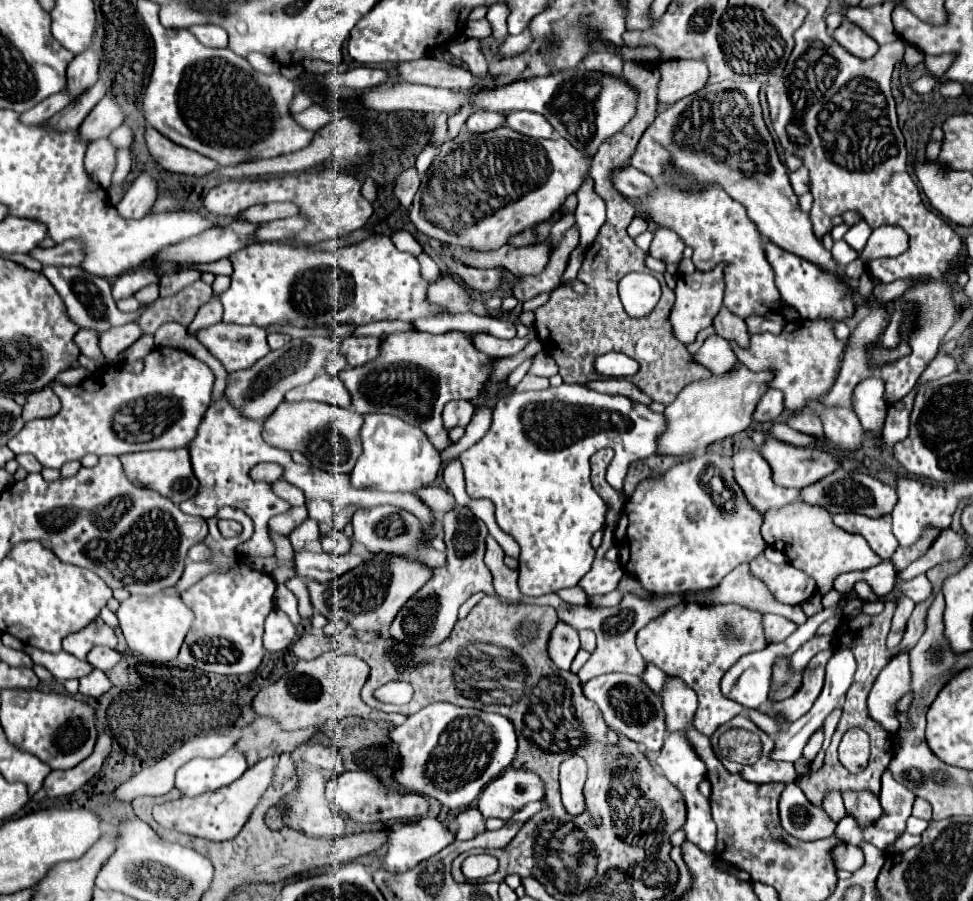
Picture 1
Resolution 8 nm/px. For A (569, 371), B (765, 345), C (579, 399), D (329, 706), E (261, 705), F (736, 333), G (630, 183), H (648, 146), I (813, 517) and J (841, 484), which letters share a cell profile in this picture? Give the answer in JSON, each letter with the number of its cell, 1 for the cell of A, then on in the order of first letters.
{"A":1,"B":2,"C":3,"D":4,"E":4,"F":5,"G":6,"H":7,"I":8,"J":9}

